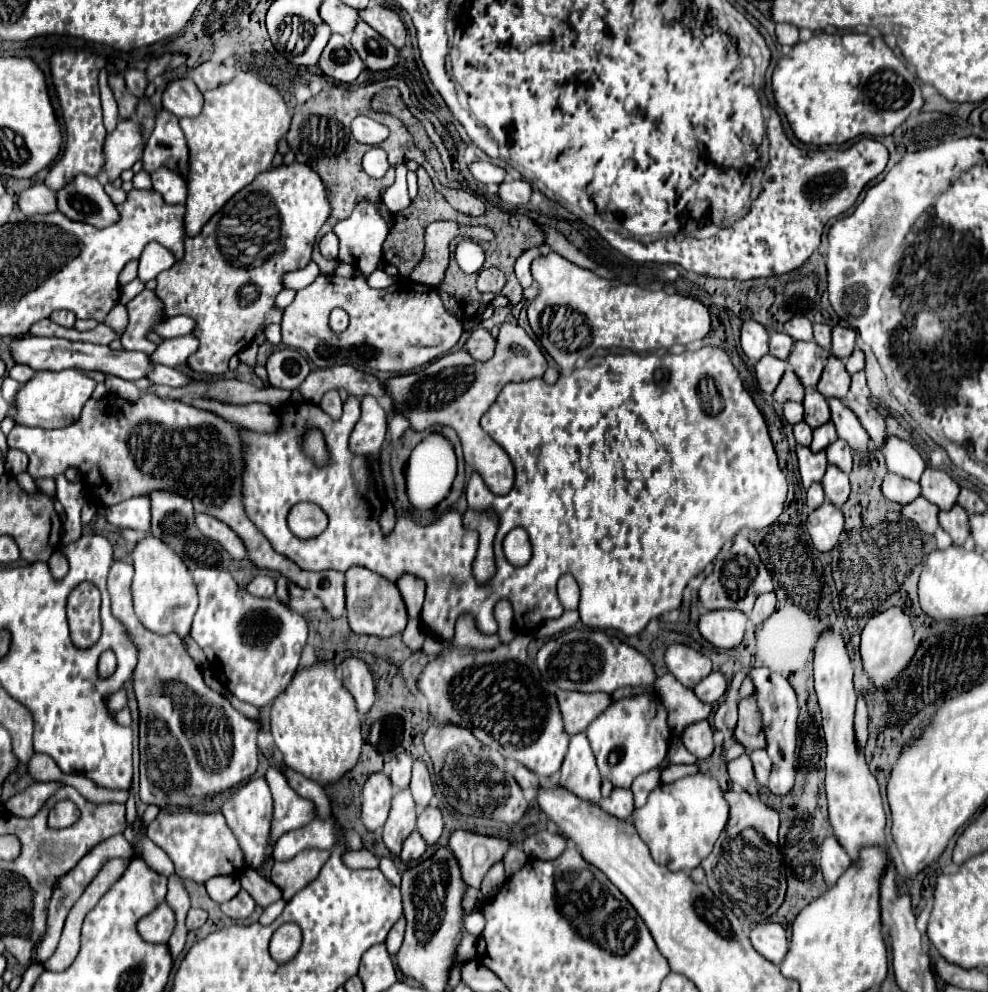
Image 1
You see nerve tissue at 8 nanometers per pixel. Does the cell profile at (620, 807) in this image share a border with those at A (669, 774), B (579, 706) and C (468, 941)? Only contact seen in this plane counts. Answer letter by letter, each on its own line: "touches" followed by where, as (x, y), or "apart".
A: apart
B: apart
C: apart

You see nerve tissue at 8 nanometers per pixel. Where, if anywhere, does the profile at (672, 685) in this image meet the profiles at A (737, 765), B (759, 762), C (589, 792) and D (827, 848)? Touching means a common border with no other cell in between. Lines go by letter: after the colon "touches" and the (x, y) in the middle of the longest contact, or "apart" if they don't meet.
A: apart
B: apart
C: apart
D: apart

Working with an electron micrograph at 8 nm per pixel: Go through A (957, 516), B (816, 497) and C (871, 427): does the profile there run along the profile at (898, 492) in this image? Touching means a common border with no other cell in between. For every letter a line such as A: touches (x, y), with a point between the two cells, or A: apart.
A: apart
B: apart
C: apart

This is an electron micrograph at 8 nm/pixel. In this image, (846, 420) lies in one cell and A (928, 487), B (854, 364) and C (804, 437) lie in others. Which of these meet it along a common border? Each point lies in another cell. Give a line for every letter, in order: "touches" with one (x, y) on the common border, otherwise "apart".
A: apart
B: apart
C: apart

